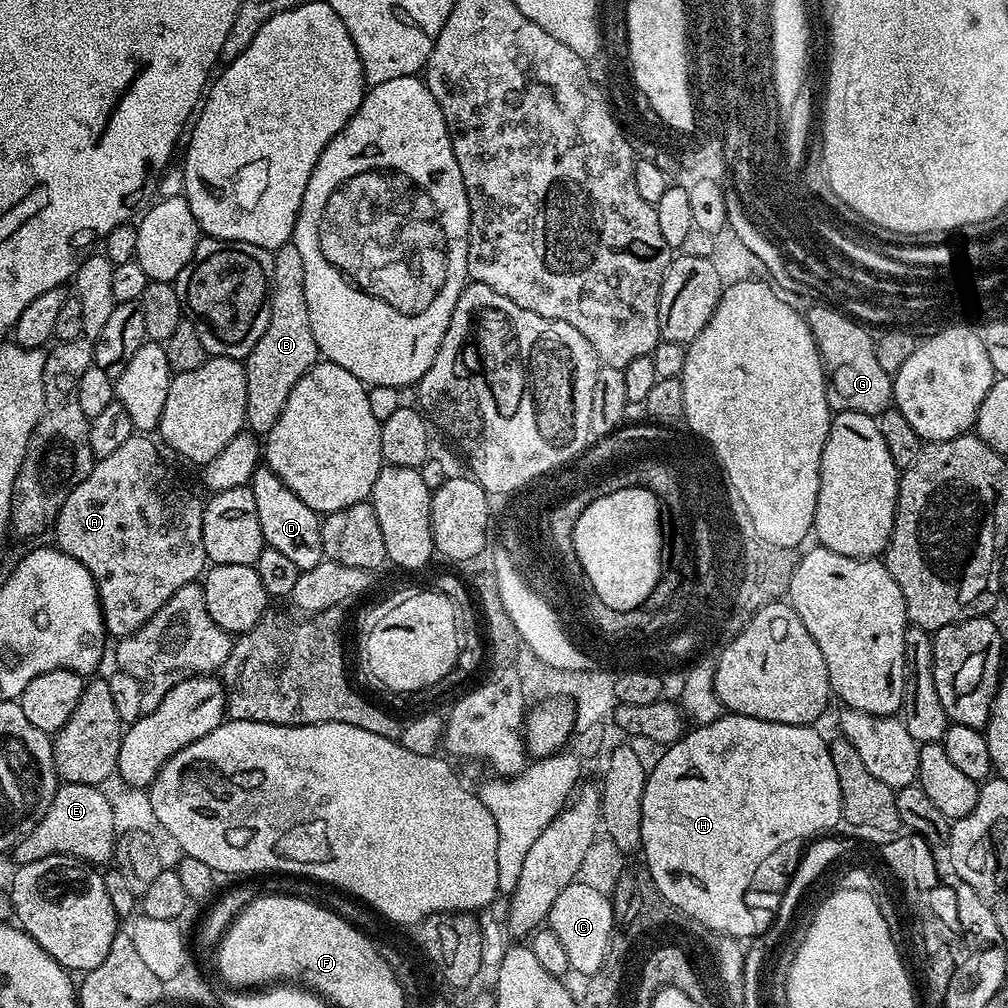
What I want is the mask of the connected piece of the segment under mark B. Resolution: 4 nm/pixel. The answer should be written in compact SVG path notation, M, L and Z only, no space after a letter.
M294 242L275 249L270 322L266 322L266 330L262 330L262 338L254 342L254 350L250 350L250 354L243 361L246 374L246 424L257 434L267 434L274 426L274 422L278 422L286 406L286 398L290 398L290 390L294 390L298 378L302 378L302 374L309 372L318 360L314 330L310 330L310 310L306 306L305 278L306 270L302 270L302 254L298 254L298 246Z

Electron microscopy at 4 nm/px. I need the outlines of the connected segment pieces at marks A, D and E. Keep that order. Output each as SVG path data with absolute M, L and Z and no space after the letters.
M133 434L130 438L126 438L126 442L122 442L122 446L118 446L118 450L114 450L114 454L110 454L101 460L96 460L88 477L82 482L78 482L78 486L74 486L70 490L66 502L62 502L62 510L58 514L54 525L54 533L56 532L55 547L59 548L61 552L64 552L70 558L82 562L82 566L86 566L86 570L90 570L90 574L94 578L96 593L100 599L100 609L104 615L104 631L109 637L123 638L133 636L175 592L182 590L182 586L197 583L203 577L206 565L209 563L208 555L202 542L204 504L194 493L187 492L172 477L171 470L164 465L164 460L160 457L159 450L156 449L157 441L155 439L152 441L152 439L153 437L148 434Z
M266 466L256 469L250 481L250 487L254 494L254 506L258 510L258 526L262 526L265 545L274 550L279 550L284 557L290 558L290 562L294 562L294 566L298 566L301 572L310 570L322 563L326 557L322 550L321 513L310 510L310 506L306 506L306 502L302 502L302 498L298 498L298 494L294 494L294 490L290 490L282 482L282 478L278 478L278 474L274 474Z
M61 783L57 787L52 804L39 813L40 821L16 841L10 856L16 859L17 865L65 854L75 856L77 860L83 860L93 866L107 865L116 850L116 812L117 809L106 798L103 787L95 784Z

